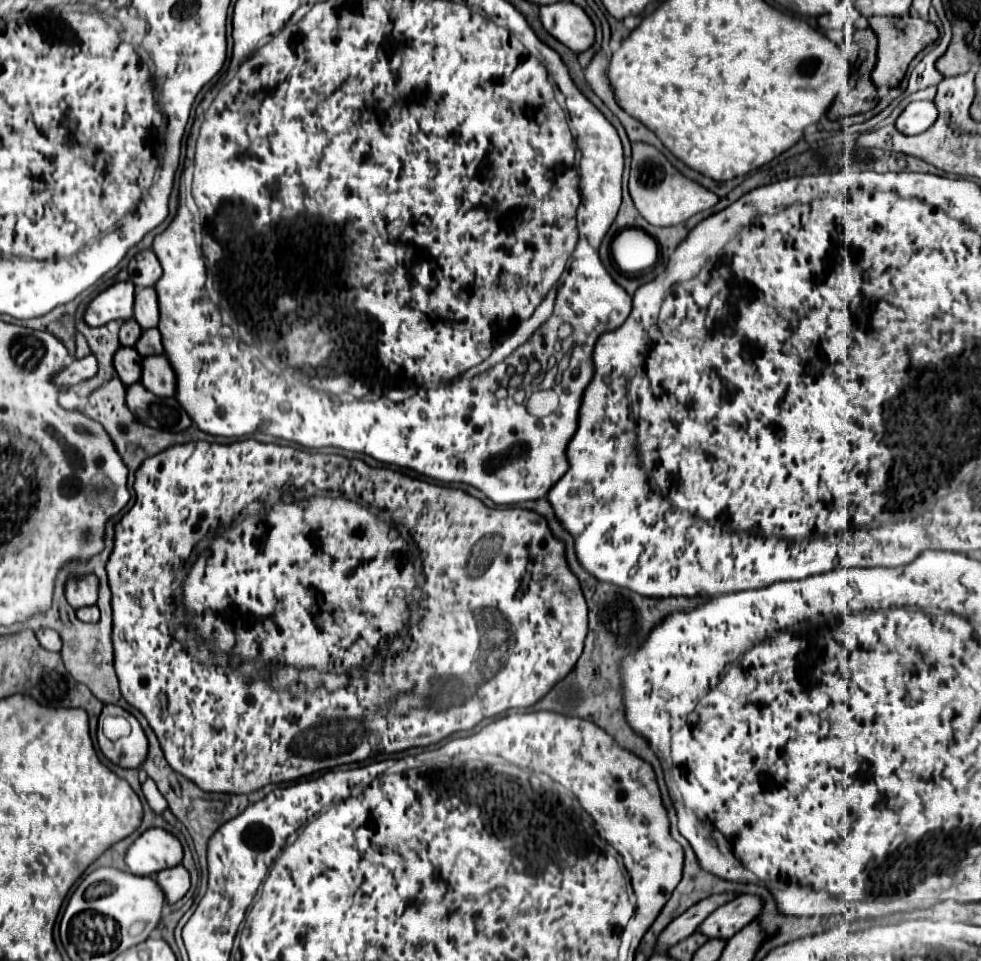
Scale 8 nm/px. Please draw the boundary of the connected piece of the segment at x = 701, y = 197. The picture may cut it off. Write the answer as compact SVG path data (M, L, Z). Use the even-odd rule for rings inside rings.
M636 142L632 144L632 170L630 170L630 196L640 216L654 226L676 226L686 222L698 212L712 208L718 196L704 186L684 178L654 146Z

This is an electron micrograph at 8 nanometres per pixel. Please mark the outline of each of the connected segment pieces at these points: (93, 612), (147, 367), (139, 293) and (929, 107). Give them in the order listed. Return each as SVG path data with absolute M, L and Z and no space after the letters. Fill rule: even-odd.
M88 606L88 608L76 610L76 616L78 616L82 622L98 622L100 610L98 610L98 606Z
M164 354L144 358L140 382L142 386L146 386L146 390L150 390L160 398L172 398L176 394L176 374Z
M138 288L136 290L134 320L142 326L142 330L150 330L150 328L158 326L160 310L158 310L158 296L156 296L154 288Z
M910 102L904 112L898 116L896 120L896 128L902 134L920 134L924 130L928 130L938 118L938 110L934 106L934 102Z

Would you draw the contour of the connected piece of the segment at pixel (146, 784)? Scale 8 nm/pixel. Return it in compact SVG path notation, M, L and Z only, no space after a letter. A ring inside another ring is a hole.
M140 770L140 784L142 784L142 792L150 804L150 808L156 812L156 814L162 814L166 808L168 808L168 802L164 800L164 796L158 792L154 780L150 780L144 770Z

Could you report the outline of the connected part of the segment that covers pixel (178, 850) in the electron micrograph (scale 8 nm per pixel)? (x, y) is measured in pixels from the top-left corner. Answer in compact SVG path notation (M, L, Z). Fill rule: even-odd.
M150 828L126 850L126 866L136 876L150 876L182 862L182 844L162 828Z

